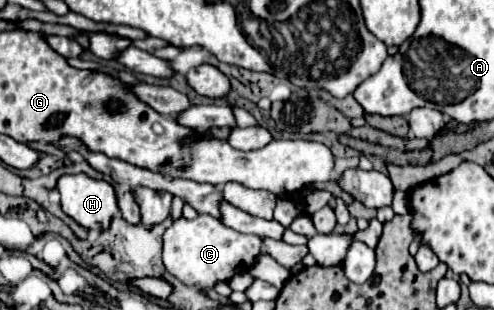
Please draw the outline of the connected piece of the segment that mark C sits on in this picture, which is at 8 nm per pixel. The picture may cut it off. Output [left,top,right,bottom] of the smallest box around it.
[163,215,263,289]

